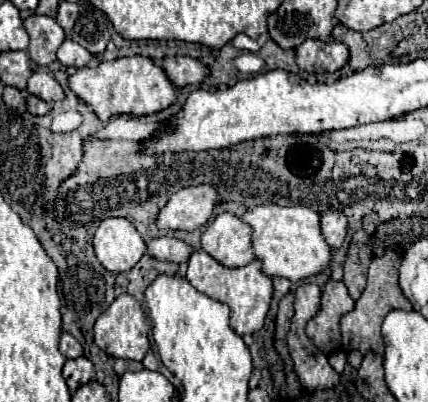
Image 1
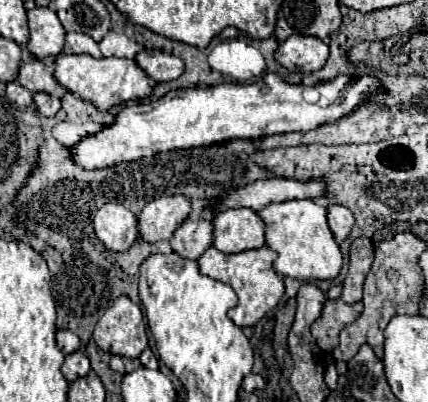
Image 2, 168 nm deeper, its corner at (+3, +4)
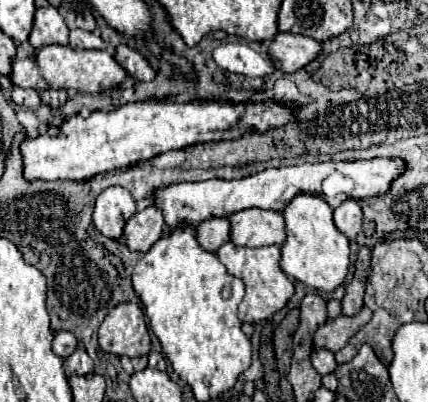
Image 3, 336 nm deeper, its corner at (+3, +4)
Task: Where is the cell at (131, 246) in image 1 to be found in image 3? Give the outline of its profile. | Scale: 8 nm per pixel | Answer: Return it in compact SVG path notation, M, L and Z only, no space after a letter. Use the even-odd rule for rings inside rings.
M123 186L105 188L95 202L93 224L97 230L113 240L119 240L127 218L135 214L135 200Z

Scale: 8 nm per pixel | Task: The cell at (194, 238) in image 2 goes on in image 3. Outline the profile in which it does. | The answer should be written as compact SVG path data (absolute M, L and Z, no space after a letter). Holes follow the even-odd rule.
M211 218L211 220L201 222L197 226L197 238L205 250L217 252L219 246L229 242L229 238L231 238L229 220L227 218Z

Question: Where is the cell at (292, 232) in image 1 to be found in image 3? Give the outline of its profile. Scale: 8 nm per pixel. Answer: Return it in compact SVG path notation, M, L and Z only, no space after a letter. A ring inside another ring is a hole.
M297 194L283 210L287 242L281 246L281 270L297 282L321 292L333 292L345 282L351 264L349 238L333 222L333 208L315 194Z

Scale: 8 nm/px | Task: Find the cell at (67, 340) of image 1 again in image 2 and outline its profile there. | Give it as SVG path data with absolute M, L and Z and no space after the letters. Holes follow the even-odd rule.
M59 330L57 332L57 346L63 354L71 354L71 352L77 352L81 344L79 344L79 338L71 330Z

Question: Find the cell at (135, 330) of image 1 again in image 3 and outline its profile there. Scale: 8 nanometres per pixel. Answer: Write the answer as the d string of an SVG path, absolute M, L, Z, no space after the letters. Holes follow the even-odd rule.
M131 302L115 306L99 328L99 346L103 352L129 358L149 354L151 338L141 308Z

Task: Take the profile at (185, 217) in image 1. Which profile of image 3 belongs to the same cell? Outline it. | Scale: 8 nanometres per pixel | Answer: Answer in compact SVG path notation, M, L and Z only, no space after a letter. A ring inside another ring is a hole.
M147 206L127 220L121 242L133 252L147 252L163 234L165 222L155 206Z

